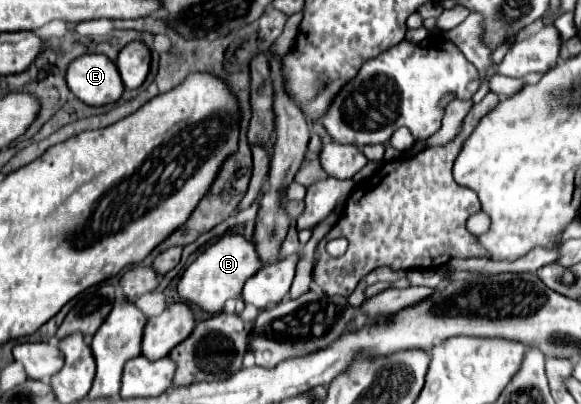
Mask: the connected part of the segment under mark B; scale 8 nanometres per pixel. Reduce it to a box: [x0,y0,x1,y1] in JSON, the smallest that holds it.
[178,234,262,314]

